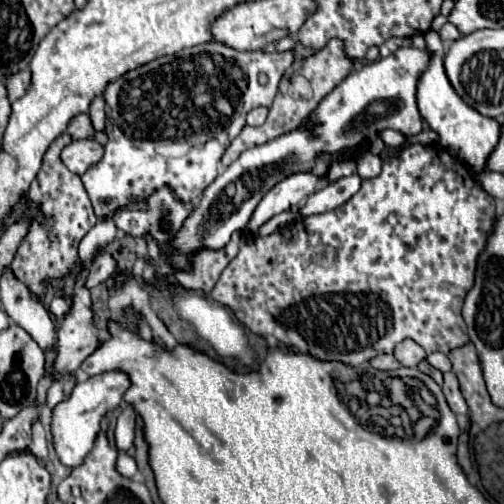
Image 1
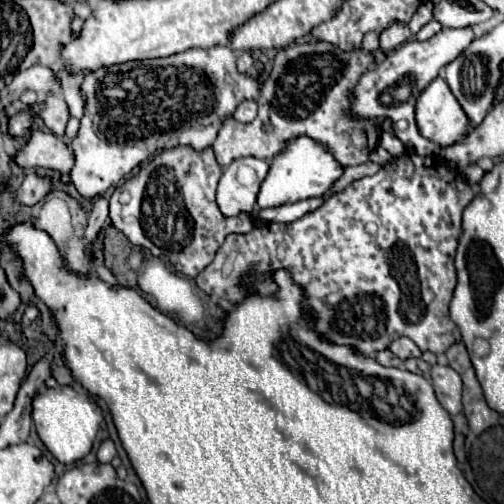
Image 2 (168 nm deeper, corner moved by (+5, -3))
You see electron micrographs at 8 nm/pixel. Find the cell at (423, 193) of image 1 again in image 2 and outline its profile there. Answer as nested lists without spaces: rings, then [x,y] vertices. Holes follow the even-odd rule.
[[[405,152],[381,166],[377,174],[353,180],[345,190],[325,198],[315,212],[309,212],[295,222],[261,222],[247,234],[229,234],[213,262],[195,278],[195,282],[209,296],[213,292],[231,304],[237,304],[247,296],[247,288],[255,288],[261,294],[273,294],[277,286],[267,274],[287,266],[293,280],[305,290],[305,306],[315,316],[315,330],[329,342],[355,346],[361,354],[373,356],[385,350],[395,338],[407,336],[421,350],[439,356],[455,342],[461,342],[461,332],[449,318],[449,300],[457,284],[453,258],[461,234],[461,212],[473,196],[475,194],[461,180],[459,172],[455,168],[451,170],[445,160],[421,158],[413,152]]]

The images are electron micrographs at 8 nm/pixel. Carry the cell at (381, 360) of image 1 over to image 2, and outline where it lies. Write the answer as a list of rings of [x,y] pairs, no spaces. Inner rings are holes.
[[[389,350],[379,352],[379,354],[377,354],[377,362],[379,362],[379,364],[383,364],[383,366],[395,366],[395,368],[403,368],[403,362],[401,362],[397,356],[393,356],[393,352],[389,352]]]

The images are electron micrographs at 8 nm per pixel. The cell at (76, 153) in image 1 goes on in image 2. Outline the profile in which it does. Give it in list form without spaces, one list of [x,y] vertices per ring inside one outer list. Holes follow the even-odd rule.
[[[33,128],[25,144],[13,156],[13,162],[21,168],[53,168],[69,174],[73,168],[71,148],[55,138],[51,132]]]

